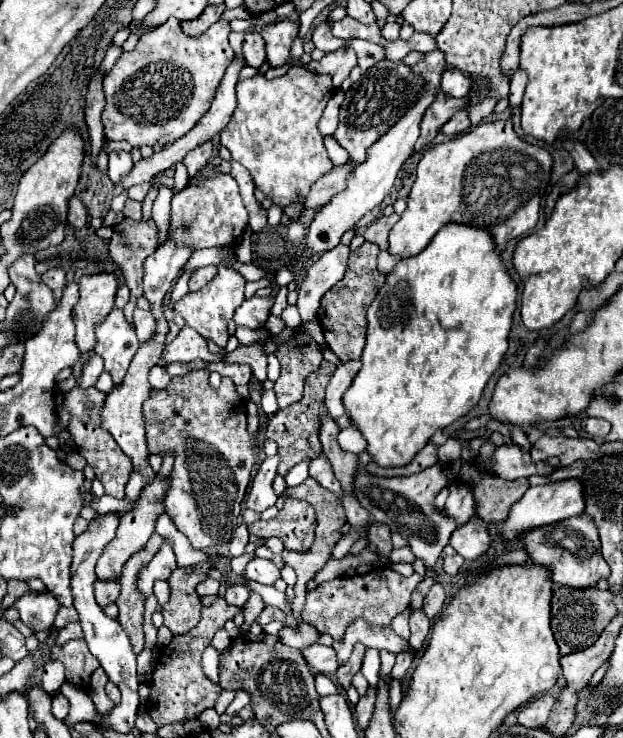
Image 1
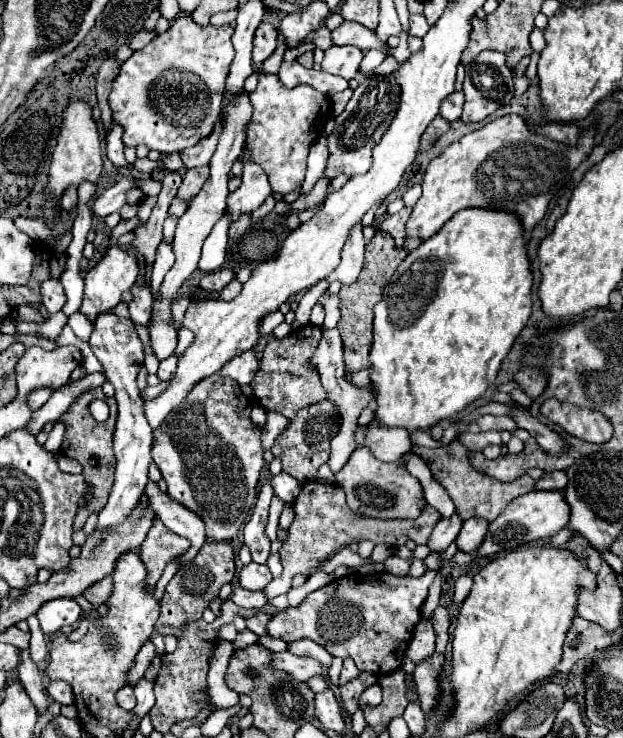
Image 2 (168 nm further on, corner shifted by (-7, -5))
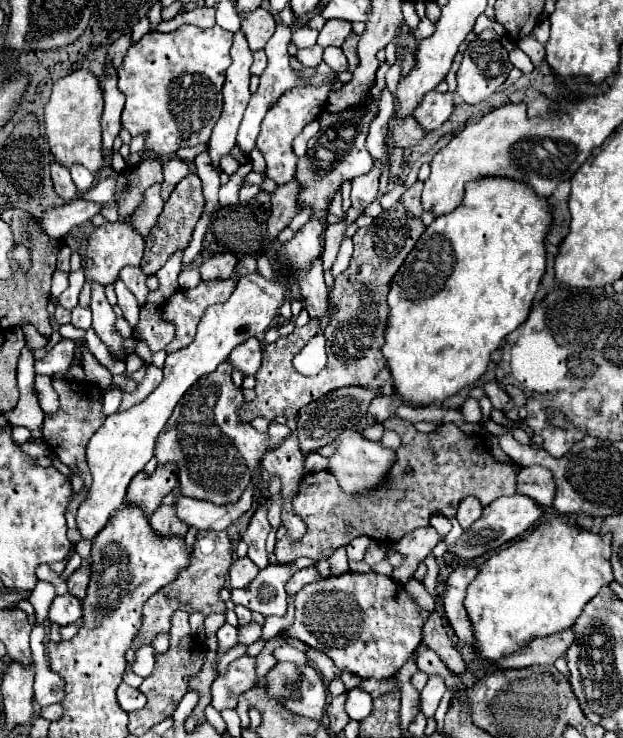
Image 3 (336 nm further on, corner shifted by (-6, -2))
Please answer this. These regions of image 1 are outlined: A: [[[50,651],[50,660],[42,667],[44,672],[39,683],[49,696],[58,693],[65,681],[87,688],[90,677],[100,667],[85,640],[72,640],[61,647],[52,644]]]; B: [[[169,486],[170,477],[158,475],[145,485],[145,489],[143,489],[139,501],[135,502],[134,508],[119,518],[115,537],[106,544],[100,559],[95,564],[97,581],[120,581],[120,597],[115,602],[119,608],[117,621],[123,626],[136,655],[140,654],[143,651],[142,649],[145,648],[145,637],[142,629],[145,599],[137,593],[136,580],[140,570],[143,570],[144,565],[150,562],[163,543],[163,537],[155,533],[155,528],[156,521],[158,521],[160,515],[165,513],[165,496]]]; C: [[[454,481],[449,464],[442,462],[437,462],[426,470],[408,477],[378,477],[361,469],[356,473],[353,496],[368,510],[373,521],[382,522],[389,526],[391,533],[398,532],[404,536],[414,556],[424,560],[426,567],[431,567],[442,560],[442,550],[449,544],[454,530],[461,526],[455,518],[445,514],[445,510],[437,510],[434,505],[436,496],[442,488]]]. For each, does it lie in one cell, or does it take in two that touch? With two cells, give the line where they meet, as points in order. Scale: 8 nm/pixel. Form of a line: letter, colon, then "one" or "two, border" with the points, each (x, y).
A: two, border (50, 658), (57, 659), (64, 666), (66, 680)
B: two, border (155, 533), (123, 565), (119, 580)
C: one

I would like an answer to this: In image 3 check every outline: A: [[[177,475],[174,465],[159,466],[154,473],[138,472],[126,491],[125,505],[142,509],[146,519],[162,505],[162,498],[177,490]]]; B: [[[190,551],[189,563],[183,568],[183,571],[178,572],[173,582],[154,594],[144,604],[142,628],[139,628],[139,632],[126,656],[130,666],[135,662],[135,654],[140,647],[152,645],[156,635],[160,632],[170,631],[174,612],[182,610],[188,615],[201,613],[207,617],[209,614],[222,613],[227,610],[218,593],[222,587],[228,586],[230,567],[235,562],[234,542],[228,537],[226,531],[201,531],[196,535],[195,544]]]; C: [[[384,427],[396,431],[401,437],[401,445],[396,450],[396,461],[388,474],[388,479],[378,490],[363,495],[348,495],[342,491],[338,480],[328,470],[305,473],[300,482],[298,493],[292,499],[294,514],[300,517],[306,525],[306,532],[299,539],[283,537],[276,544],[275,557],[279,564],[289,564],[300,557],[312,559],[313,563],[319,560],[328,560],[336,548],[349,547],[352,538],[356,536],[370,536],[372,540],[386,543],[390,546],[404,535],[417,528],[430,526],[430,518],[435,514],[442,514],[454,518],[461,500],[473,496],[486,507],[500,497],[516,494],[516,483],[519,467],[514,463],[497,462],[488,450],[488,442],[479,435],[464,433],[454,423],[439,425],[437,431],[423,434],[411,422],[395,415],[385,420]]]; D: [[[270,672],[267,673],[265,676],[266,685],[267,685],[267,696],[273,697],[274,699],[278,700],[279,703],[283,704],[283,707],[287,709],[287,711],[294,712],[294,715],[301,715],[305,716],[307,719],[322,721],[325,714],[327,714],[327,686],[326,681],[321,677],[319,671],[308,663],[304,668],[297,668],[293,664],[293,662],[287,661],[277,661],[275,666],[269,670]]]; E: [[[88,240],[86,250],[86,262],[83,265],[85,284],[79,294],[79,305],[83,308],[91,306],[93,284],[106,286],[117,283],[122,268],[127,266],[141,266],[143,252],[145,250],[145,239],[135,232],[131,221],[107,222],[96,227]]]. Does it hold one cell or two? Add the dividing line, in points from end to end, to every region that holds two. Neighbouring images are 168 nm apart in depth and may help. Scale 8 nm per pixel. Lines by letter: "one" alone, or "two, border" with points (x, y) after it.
A: one
B: one
C: one
D: one
E: one

